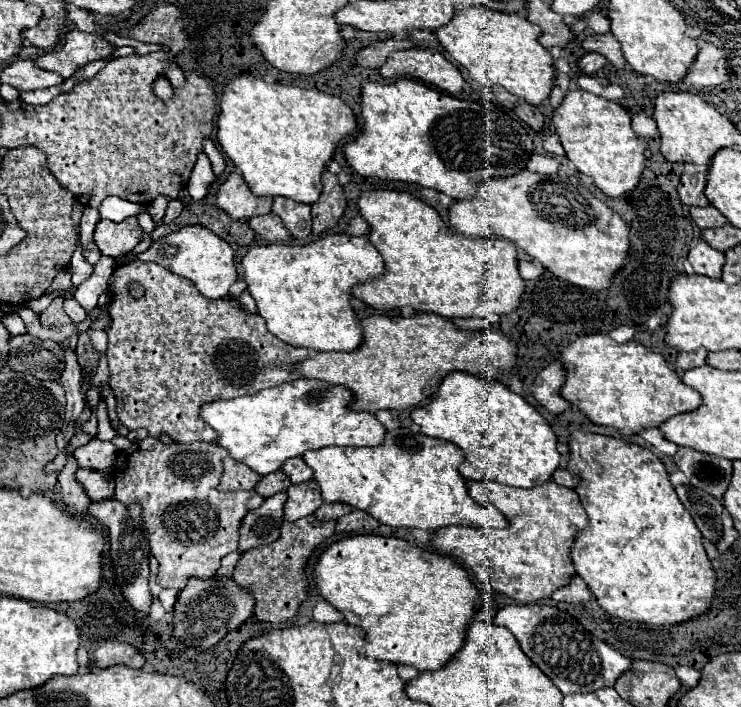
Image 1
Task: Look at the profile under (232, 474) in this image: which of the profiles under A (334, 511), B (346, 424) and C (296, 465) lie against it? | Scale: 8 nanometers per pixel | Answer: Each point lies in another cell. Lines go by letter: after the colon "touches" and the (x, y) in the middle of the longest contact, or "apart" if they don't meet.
A: apart
B: touches (246, 465)
C: apart

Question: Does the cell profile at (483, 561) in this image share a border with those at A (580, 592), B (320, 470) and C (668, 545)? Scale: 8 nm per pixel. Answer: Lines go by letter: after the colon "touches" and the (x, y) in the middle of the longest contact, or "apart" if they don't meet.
A: touches (564, 585)
B: touches (478, 525)
C: touches (580, 531)

